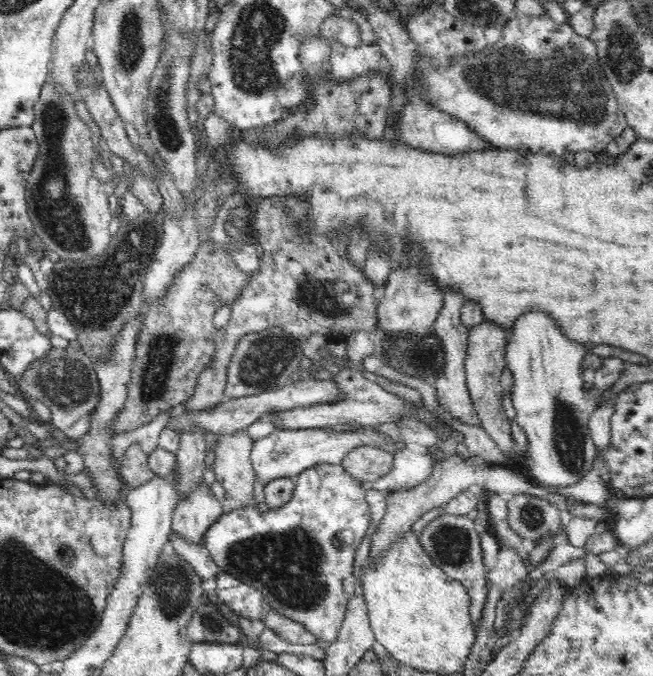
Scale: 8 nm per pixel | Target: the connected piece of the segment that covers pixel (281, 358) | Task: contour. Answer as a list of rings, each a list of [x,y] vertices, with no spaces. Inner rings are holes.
[[[279,327],[244,335],[235,347],[227,371],[225,398],[246,398],[276,391],[292,384],[290,376],[299,369],[303,358],[302,343]]]

